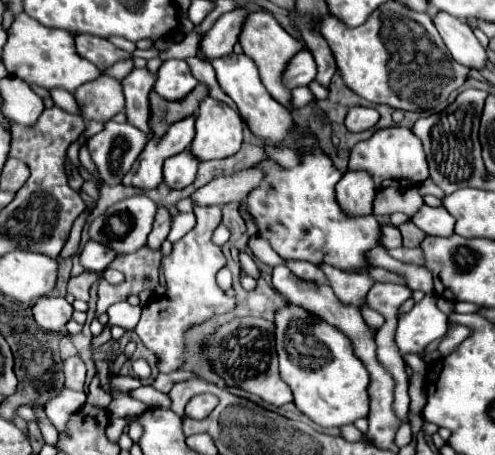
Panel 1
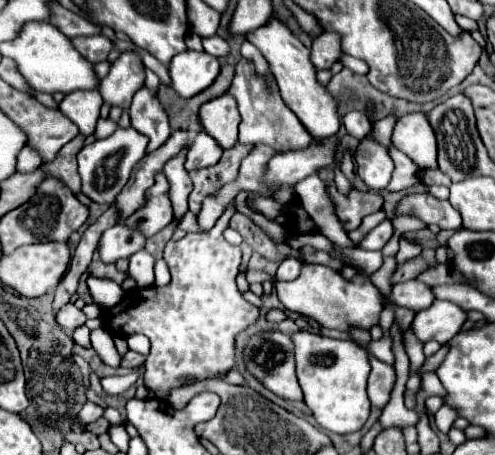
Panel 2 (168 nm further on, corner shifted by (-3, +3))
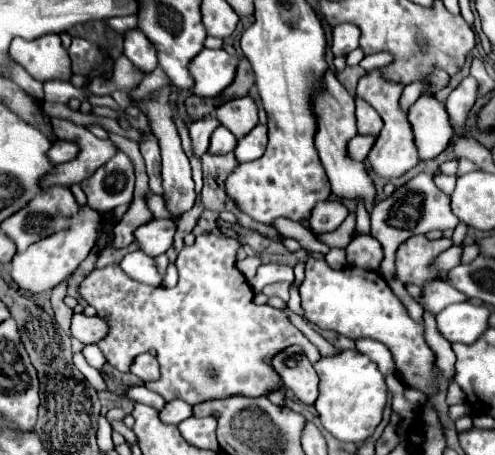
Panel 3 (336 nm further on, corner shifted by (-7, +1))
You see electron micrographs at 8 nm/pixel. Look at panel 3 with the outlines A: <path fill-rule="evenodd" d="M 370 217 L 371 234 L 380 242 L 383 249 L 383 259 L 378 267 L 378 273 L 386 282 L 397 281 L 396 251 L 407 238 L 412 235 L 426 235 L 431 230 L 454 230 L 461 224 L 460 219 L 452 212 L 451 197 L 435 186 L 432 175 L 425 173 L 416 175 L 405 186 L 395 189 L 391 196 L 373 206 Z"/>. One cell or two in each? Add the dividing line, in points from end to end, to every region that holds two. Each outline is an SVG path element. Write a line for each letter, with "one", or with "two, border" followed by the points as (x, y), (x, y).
A: one

